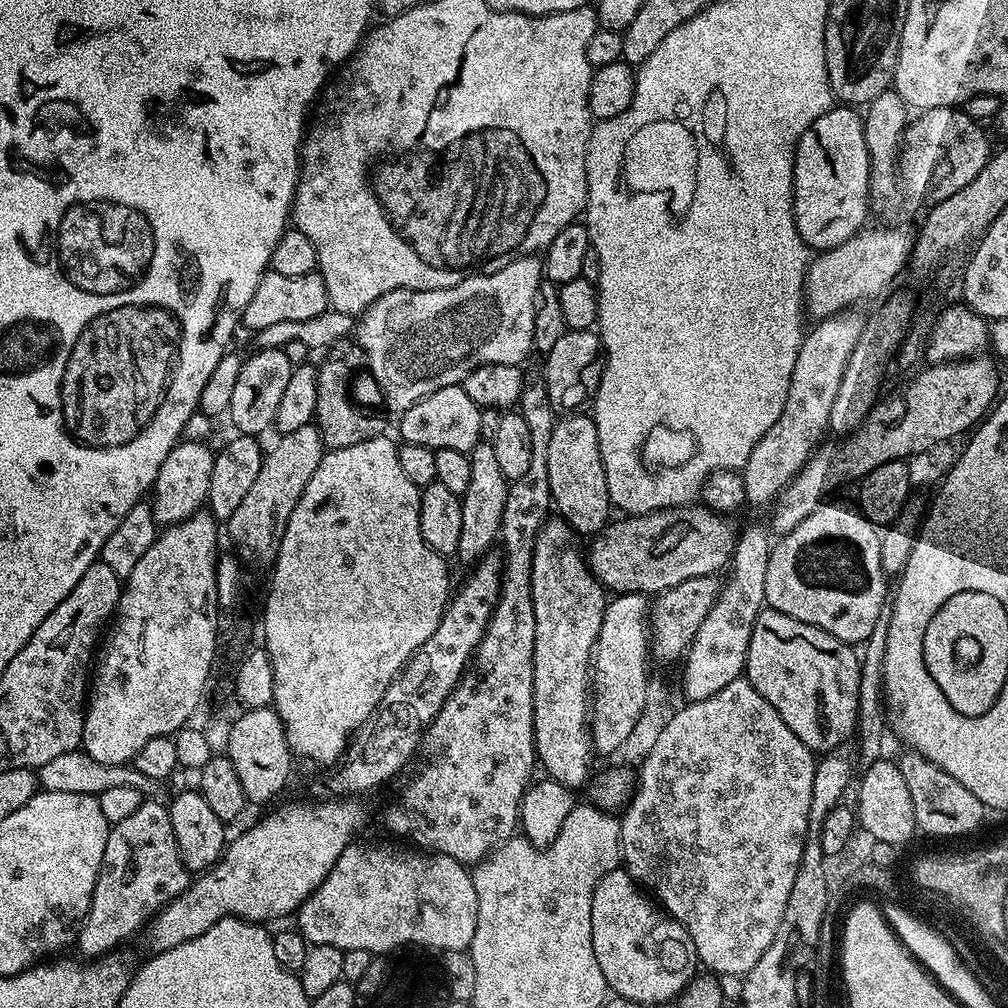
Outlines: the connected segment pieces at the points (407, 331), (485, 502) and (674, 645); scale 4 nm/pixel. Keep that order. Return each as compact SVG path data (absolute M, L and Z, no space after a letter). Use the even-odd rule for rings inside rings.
M539 255L520 256L510 266L502 266L502 270L494 270L494 274L482 274L481 276L471 276L458 286L450 286L442 290L422 290L421 292L411 292L410 290L390 290L390 294L382 294L382 298L374 301L370 307L359 317L354 328L354 339L362 346L366 357L367 371L372 371L372 376L376 379L378 387L384 391L384 404L395 414L403 414L410 406L414 406L426 394L434 394L434 390L442 390L442 386L463 385L464 379L470 375L478 366L487 364L519 364L525 363L528 352L533 351L532 335L534 334L534 318L536 317L536 306L540 295L540 285L544 276L544 266Z
M481 442L470 453L470 486L466 486L464 495L460 497L462 506L462 535L458 537L456 556L462 563L471 565L489 551L493 543L497 543L502 526L502 510L506 510L506 494L510 481L498 467L491 443Z
M709 574L683 580L678 586L663 589L650 604L650 656L660 664L672 664L687 653L692 639L698 634L698 626L710 614L710 606L718 598L722 587L719 575Z

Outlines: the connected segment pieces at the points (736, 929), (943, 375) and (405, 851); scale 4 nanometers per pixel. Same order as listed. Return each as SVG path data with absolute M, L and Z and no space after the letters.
M747 678L730 682L730 686L722 686L722 690L718 690L718 694L710 694L710 698L694 700L685 705L685 708L676 708L653 750L639 765L636 791L623 809L620 821L622 864L632 879L654 894L664 911L688 931L694 942L697 961L703 967L705 964L709 973L740 978L750 971L758 958L762 958L762 954L766 954L770 942L774 942L774 934L778 934L778 922L782 922L782 914L786 914L786 901L790 898L790 889L794 887L794 877L802 862L804 840L808 836L810 790L814 786L817 757L799 740L794 730L782 722L778 710L774 710L774 706L770 706L770 702L766 702L758 690L754 690Z
M977 354L964 360L925 367L925 372L918 373L916 380L910 381L901 390L900 396L877 403L859 428L843 437L842 442L836 442L840 444L825 443L812 453L801 472L784 487L771 505L771 531L783 534L794 530L804 516L811 514L822 503L827 497L824 495L835 484L851 476L866 477L870 470L882 466L884 460L904 460L907 452L924 452L931 444L932 447L939 445L941 440L963 437L964 428L971 429L974 422L979 421L998 399L995 363L997 361L991 355Z
M353 842L342 850L334 870L326 874L322 886L310 894L310 898L304 903L299 912L295 913L294 920L297 920L298 930L304 935L304 939L309 945L325 944L341 948L344 953L350 950L366 950L373 954L387 954L393 950L403 949L405 946L420 946L416 944L425 944L428 948L440 948L444 952L463 952L471 949L474 930L478 930L478 894L474 890L471 871L465 865L459 864L454 858L433 854L427 850L413 850L408 848L379 848L376 844L360 844Z

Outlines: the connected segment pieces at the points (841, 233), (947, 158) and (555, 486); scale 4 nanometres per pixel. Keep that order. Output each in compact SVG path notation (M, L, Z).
M833 106L826 114L814 118L802 134L796 147L792 171L792 213L798 234L812 250L825 250L842 245L854 238L865 227L864 219L870 216L868 199L868 151L864 137L864 121L861 113L852 106Z
M959 107L935 108L929 112L921 111L920 116L911 121L906 129L906 143L901 147L898 155L898 171L901 181L908 184L916 192L924 192L931 186L932 180L936 183L936 200L950 198L950 194L958 194L962 186L974 182L978 178L978 170L986 166L989 156L993 155L994 148L988 145L988 136L983 132L981 125L968 117L967 112Z
M564 414L557 419L554 430L550 434L548 453L546 454L546 470L550 470L550 494L559 519L564 520L581 537L595 537L610 523L608 512L613 511L612 499L606 486L606 470L600 453L596 422L588 414Z

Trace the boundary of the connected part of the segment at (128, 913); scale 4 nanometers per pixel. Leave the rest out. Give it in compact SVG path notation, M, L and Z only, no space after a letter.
M145 799L130 818L109 827L106 854L102 854L92 901L78 928L84 958L103 958L115 953L119 944L140 931L141 935L152 917L188 888L190 873L178 854L170 814L163 803L160 805L154 799Z

